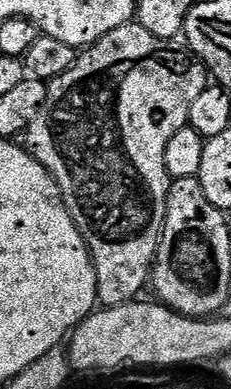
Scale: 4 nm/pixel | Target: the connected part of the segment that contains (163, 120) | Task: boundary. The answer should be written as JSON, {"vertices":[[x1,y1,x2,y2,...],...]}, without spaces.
{"vertices":[[131,22,112,30,112,34,104,34,104,38,91,44,75,59,74,67,49,81,46,86,44,106,40,106,36,118,32,118,32,122,26,127,24,133,26,151,36,158,36,162,43,164,50,177,56,182,62,195,62,205,68,210,76,230,80,230,80,234,84,238,86,249,90,251,90,259,94,262,98,279,98,304,102,308,115,308,121,304,131,303,135,298,141,297,138,295,141,294,142,287,145,284,147,287,148,281,151,279,154,255,158,252,159,234,162,233,163,218,166,216,166,198,172,183,164,166,164,150,168,146,169,140,172,139,172,134,176,134,176,130,187,127,188,110,198,95,204,94,207,86,206,65,191,52,183,39,156,38,156,34,148,34,148,30,144,30,144,26]]}

